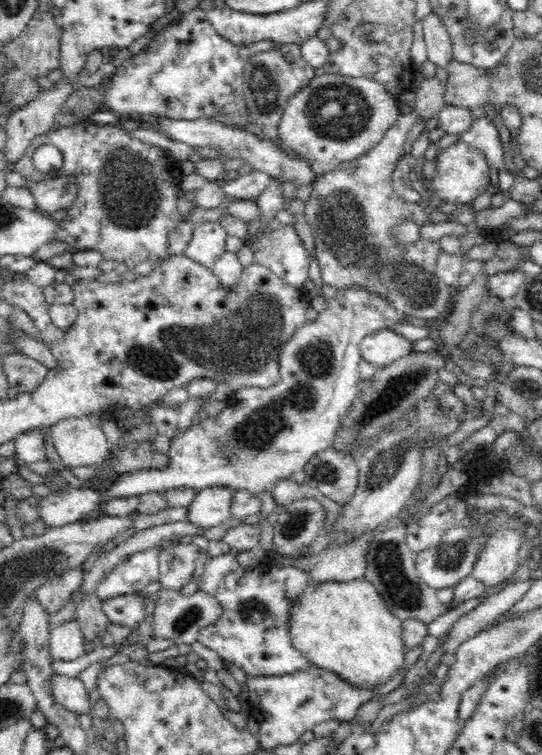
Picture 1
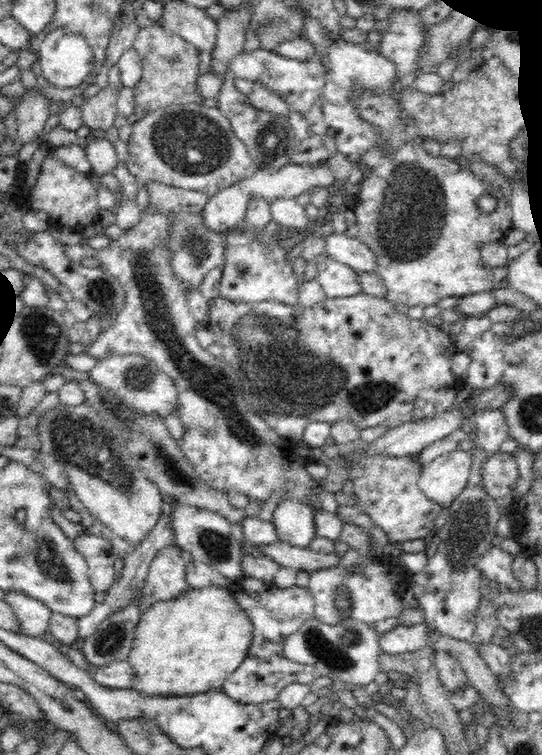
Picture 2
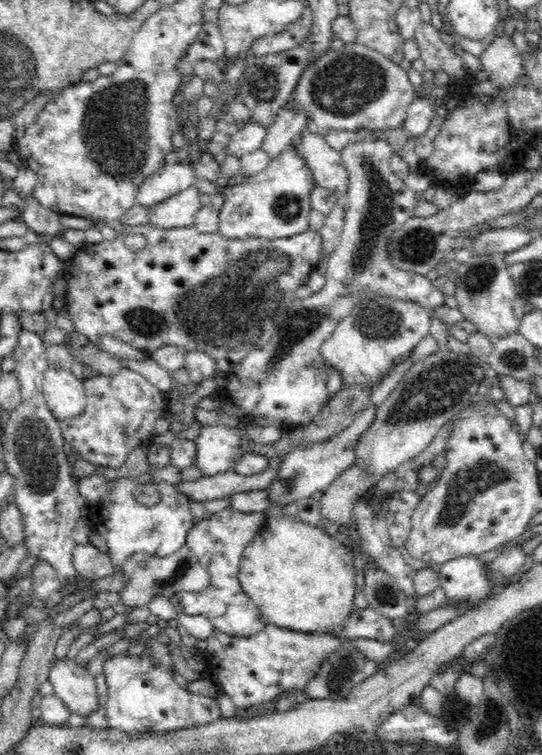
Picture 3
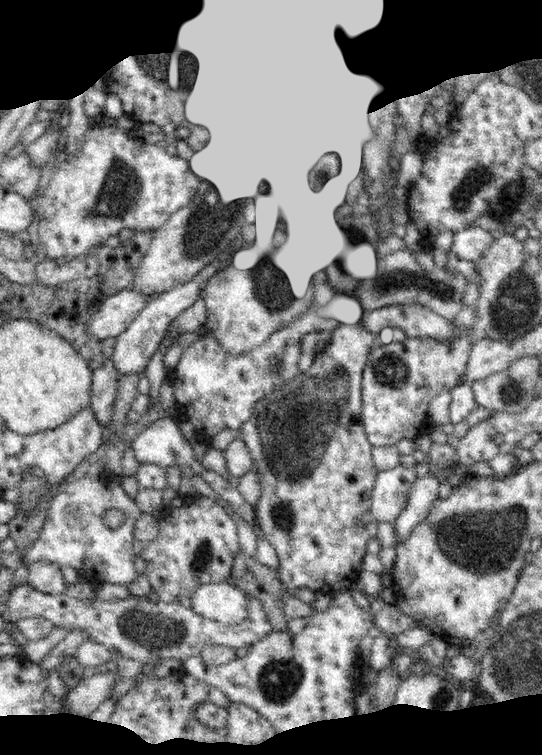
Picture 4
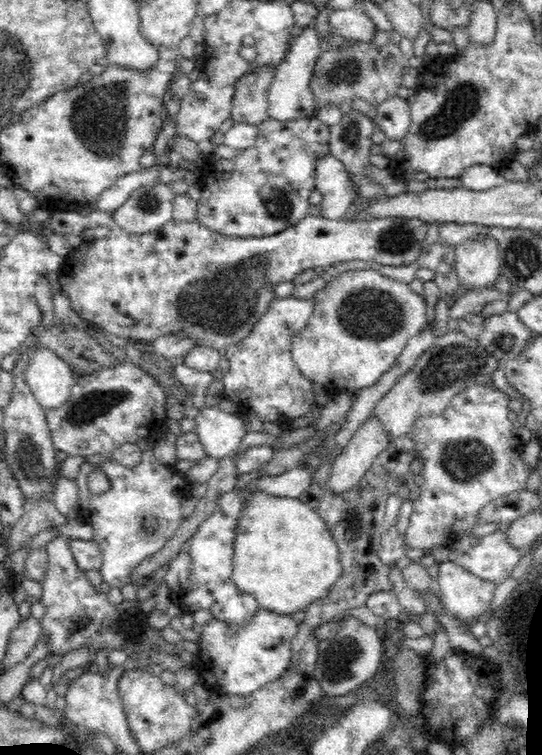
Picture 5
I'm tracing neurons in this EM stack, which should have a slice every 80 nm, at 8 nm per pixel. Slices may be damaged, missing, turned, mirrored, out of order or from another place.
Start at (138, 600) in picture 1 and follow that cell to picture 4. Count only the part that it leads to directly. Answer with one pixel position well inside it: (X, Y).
(45, 576)

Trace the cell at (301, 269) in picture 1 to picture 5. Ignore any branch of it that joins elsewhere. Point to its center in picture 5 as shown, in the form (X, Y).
(266, 190)

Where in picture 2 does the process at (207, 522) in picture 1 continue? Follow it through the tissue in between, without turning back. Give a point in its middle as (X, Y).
(294, 523)

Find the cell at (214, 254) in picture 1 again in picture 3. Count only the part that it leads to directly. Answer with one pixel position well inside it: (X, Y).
(180, 211)

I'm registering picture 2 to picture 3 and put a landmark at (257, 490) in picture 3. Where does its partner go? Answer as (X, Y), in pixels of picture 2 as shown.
(244, 553)

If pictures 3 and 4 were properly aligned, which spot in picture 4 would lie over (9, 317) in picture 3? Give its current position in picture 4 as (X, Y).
(291, 652)

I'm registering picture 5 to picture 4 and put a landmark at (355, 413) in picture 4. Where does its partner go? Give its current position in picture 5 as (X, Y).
(236, 241)

